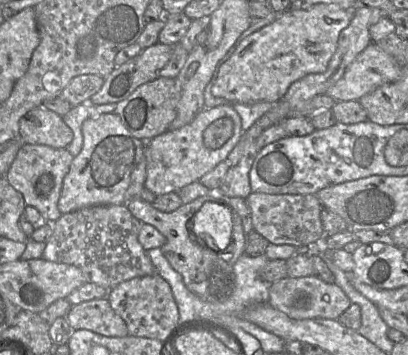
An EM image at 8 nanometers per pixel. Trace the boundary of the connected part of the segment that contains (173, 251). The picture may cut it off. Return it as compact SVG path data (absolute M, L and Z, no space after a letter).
M211 194L182 204L173 212L159 211L150 202L140 197L131 200L126 205L134 217L142 223L154 226L165 237L166 241L161 247L162 253L172 268L182 276L186 287L193 294L205 301L223 301L234 290L235 275L233 267L238 258L245 253L246 234L240 216L234 211L232 211L233 230L231 242L227 249L215 251L205 240L199 236L197 237L195 232L192 233L194 215L209 200L211 200Z

